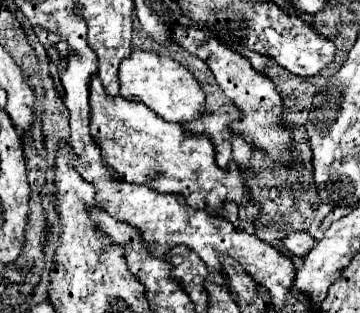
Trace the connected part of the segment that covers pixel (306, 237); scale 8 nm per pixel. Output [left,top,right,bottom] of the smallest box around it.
[284,232,316,256]

